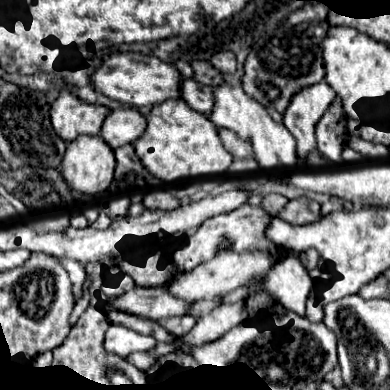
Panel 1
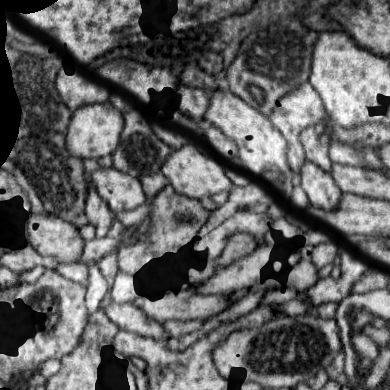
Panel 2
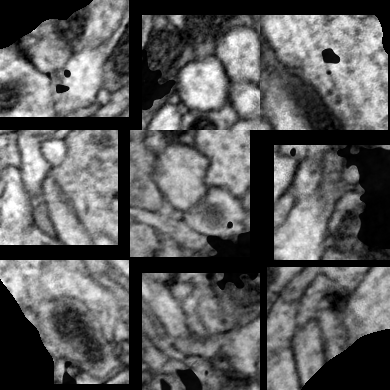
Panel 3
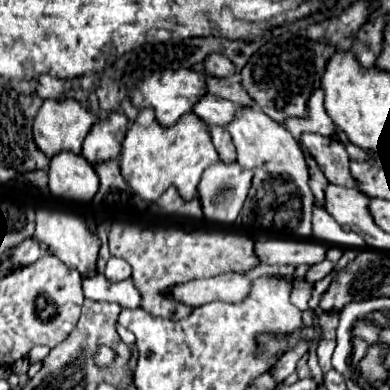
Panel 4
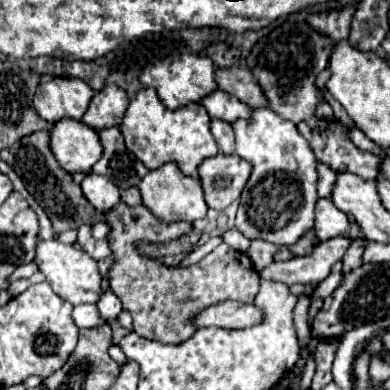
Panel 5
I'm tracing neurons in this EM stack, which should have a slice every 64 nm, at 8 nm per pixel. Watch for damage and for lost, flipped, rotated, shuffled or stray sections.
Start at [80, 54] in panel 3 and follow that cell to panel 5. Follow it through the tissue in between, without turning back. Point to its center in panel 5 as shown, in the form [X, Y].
[76, 277]

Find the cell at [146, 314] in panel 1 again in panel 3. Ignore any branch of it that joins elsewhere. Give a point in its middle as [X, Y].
[68, 229]

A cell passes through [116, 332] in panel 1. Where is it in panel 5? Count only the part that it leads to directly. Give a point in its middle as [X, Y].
[188, 388]

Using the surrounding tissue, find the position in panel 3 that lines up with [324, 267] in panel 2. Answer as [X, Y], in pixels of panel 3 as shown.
[177, 352]

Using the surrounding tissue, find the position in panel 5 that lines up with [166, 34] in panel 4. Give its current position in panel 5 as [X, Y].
[168, 22]

